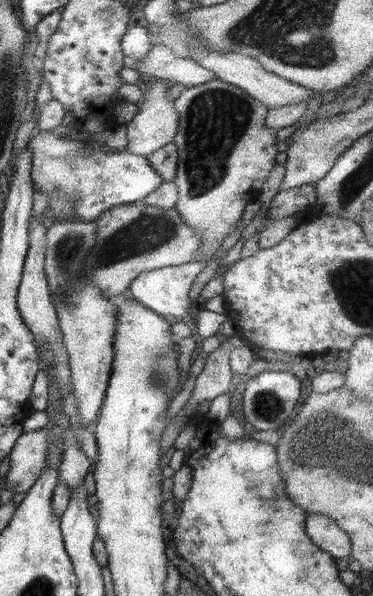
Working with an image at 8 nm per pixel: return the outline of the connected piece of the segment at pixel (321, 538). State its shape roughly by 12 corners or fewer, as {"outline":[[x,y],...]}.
{"outline":[[308,515],[305,532],[334,559],[351,540],[332,518]]}

